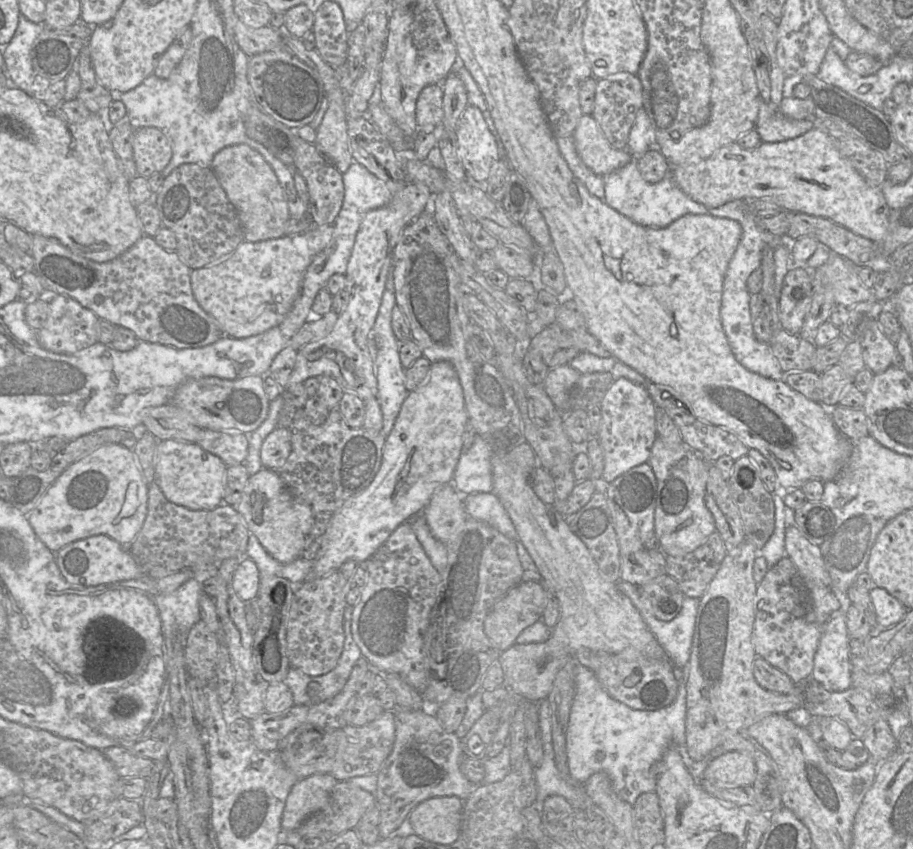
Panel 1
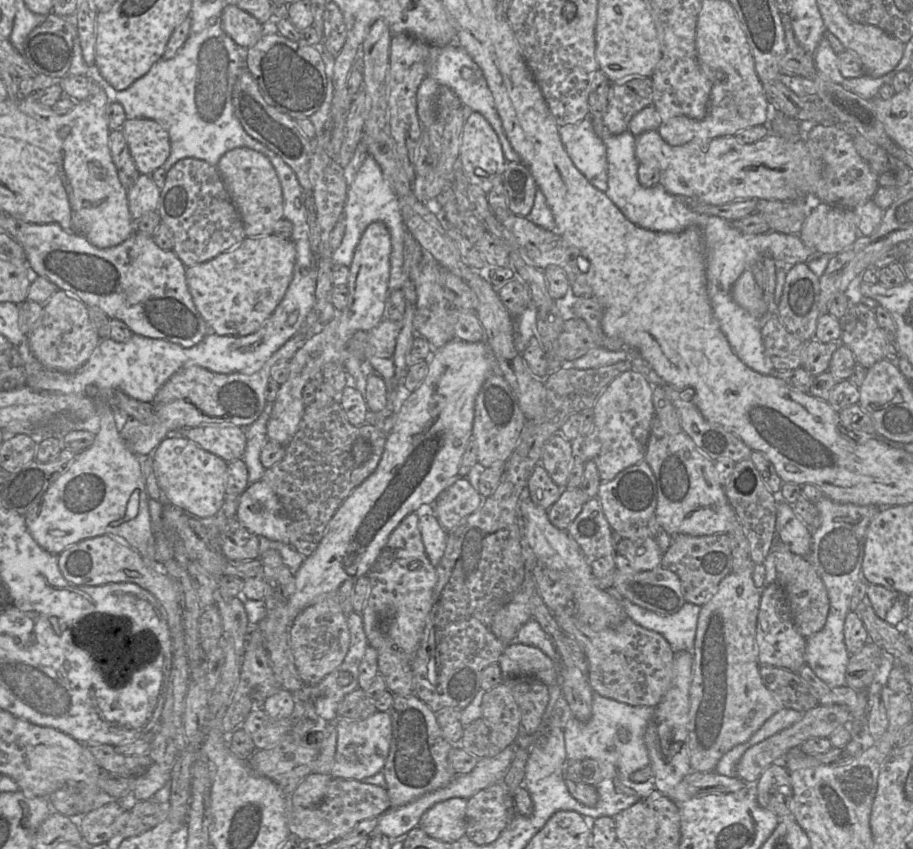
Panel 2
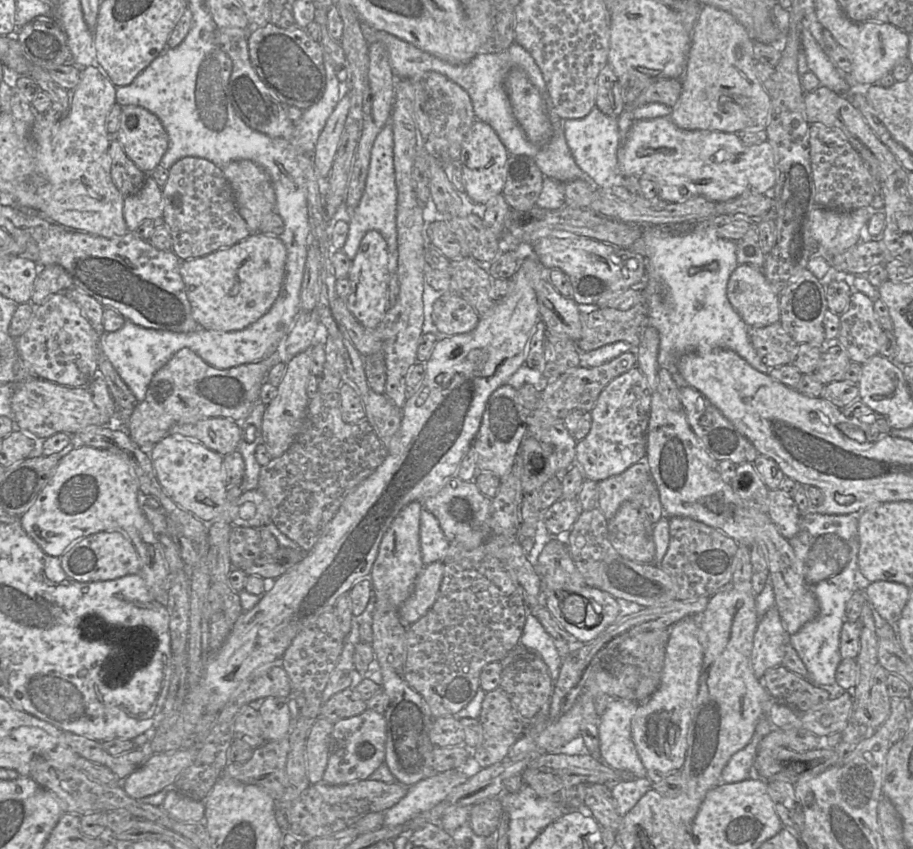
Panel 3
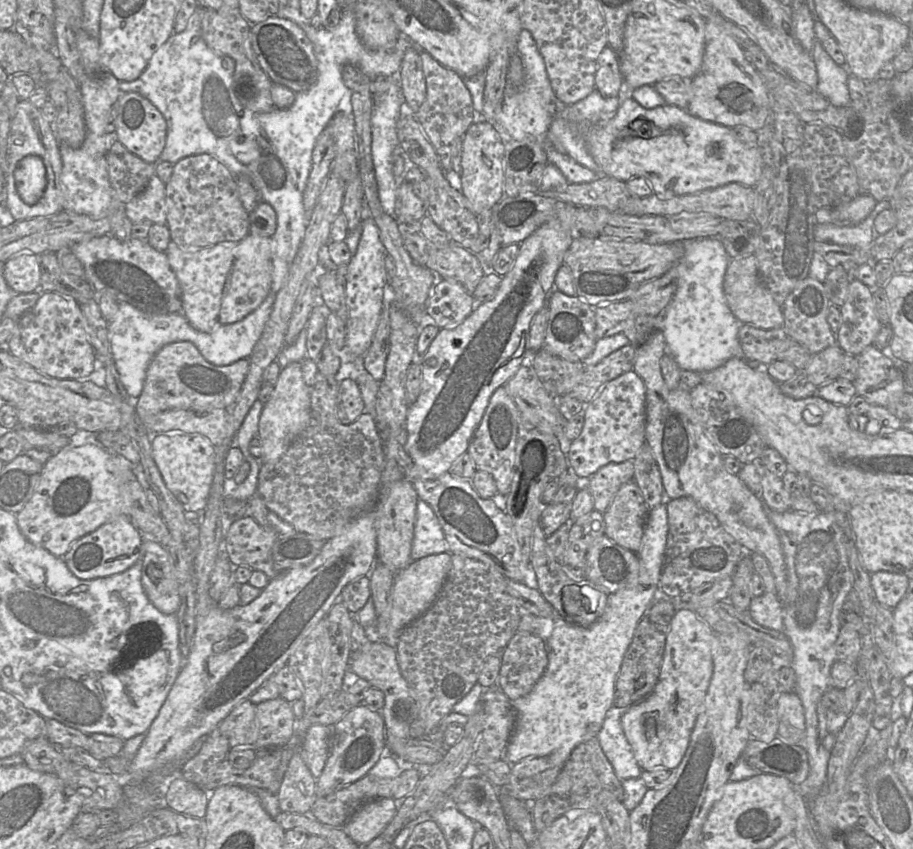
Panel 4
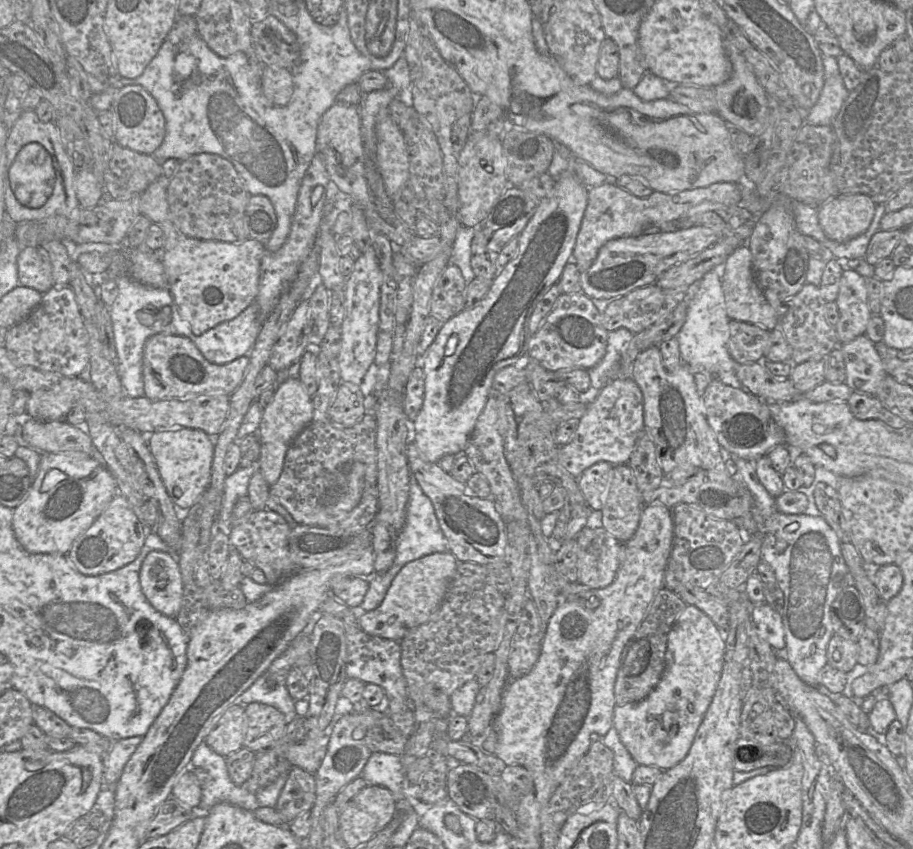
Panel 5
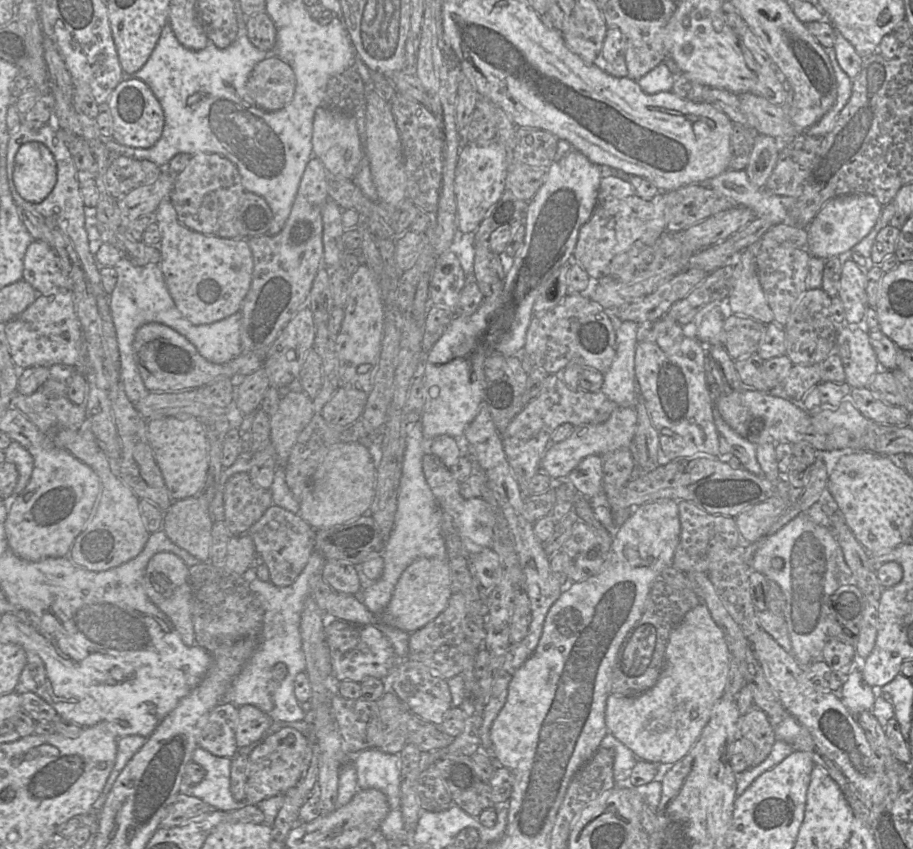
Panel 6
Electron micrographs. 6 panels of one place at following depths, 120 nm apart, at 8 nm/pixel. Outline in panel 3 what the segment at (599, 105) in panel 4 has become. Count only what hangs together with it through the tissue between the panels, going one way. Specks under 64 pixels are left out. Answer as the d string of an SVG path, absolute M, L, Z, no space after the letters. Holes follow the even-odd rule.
M594 106L583 118L563 120L563 130L576 164L597 188L620 181L617 171L617 150L620 146L617 117L605 115Z

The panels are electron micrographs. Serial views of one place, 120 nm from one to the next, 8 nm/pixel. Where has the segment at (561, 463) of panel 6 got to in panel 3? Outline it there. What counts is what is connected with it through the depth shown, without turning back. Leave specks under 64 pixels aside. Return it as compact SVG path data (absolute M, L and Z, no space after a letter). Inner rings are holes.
M637 367L614 378L605 386L589 412L590 430L575 447L574 464L580 467L584 479L598 483L645 460L650 403L650 387L646 377Z

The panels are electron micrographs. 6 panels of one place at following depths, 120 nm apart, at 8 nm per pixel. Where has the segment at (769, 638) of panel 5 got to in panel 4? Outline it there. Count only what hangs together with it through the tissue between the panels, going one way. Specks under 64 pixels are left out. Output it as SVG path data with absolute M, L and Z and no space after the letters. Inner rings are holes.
M765 592L761 596L753 596L749 611L757 624L784 631L784 607L775 594Z

